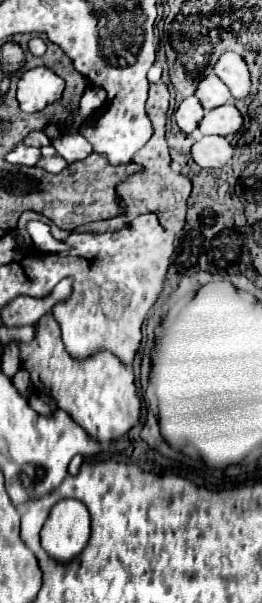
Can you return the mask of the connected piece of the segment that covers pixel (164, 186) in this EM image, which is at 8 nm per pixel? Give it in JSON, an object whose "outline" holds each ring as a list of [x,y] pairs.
{"outline":[[[163,82],[151,84],[149,86],[149,98],[147,98],[147,116],[151,118],[153,124],[153,136],[149,142],[135,154],[133,162],[141,166],[139,172],[127,176],[121,184],[117,184],[117,198],[123,202],[123,214],[93,222],[93,224],[82,225],[75,232],[105,232],[105,230],[119,230],[121,226],[127,226],[135,216],[155,212],[161,226],[169,232],[179,232],[185,224],[185,208],[187,208],[187,198],[191,194],[191,180],[171,168],[171,158],[169,158],[169,148],[165,140],[165,112],[169,108],[169,90]]]}

